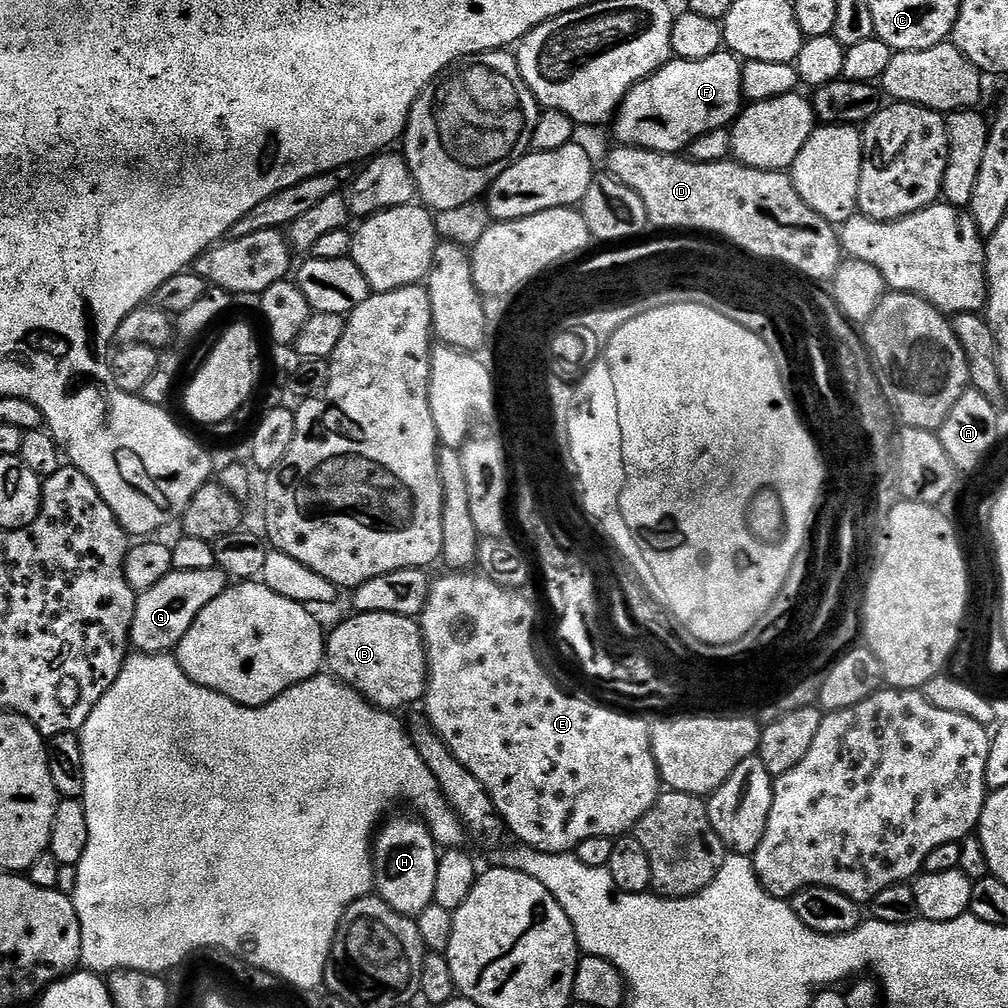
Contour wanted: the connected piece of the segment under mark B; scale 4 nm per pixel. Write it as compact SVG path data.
M356 612L349 620L342 621L333 632L327 633L326 668L340 683L352 688L373 708L397 710L396 708L404 708L407 704L419 705L428 688L428 659L419 623L413 617L402 614Z

